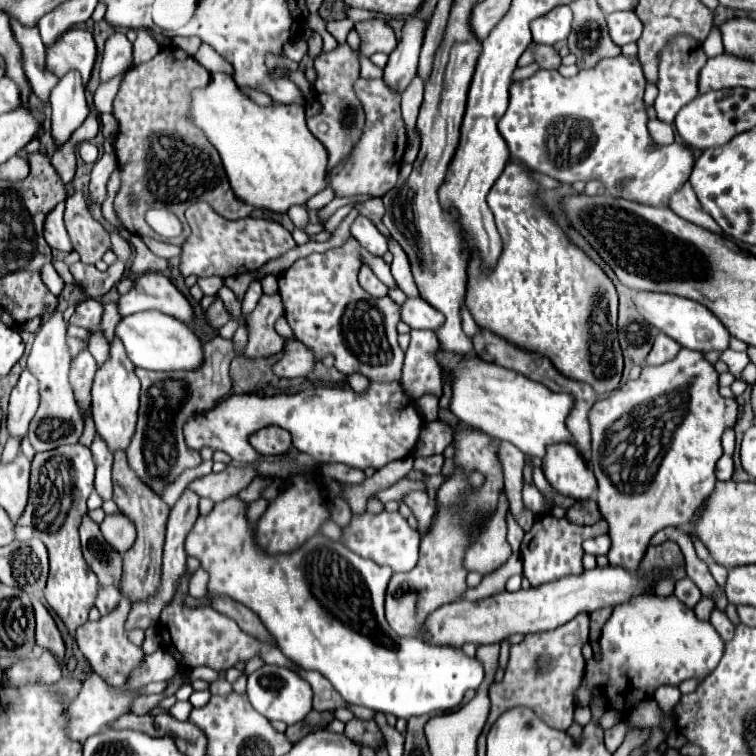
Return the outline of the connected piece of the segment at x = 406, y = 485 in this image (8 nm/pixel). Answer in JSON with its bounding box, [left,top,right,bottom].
[376,481,426,503]

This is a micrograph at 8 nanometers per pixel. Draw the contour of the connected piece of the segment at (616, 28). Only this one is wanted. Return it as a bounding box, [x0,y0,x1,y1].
[608,11,642,47]

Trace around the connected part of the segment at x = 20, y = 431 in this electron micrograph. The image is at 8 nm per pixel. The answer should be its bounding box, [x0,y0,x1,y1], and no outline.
[6,371,38,439]

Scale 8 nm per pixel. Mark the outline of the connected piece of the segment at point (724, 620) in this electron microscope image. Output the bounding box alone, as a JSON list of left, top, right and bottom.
[710,609,734,641]

